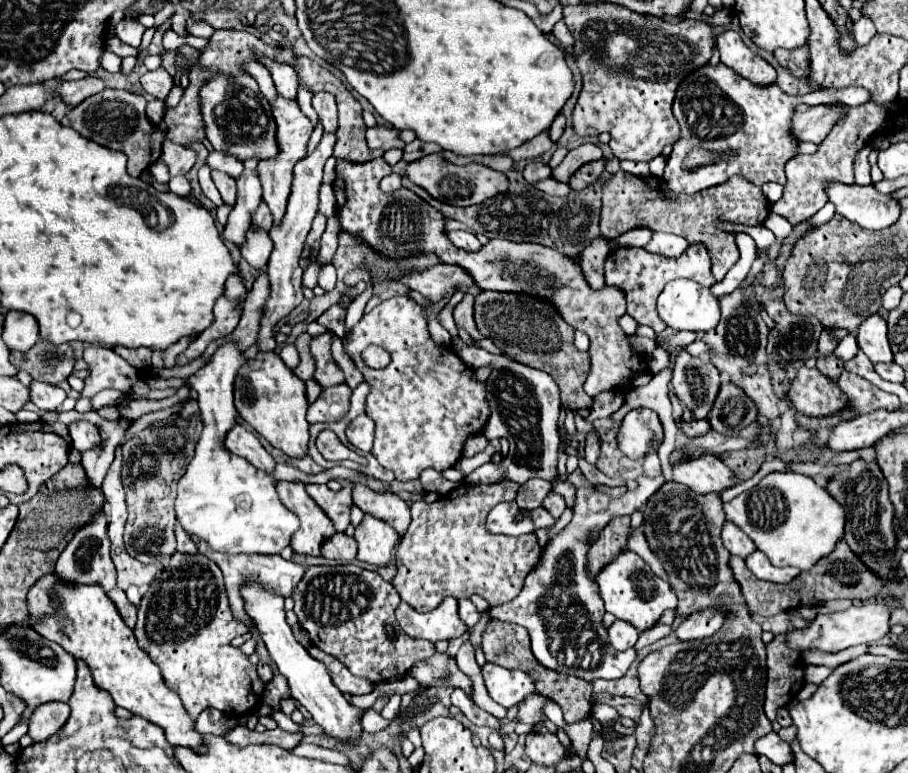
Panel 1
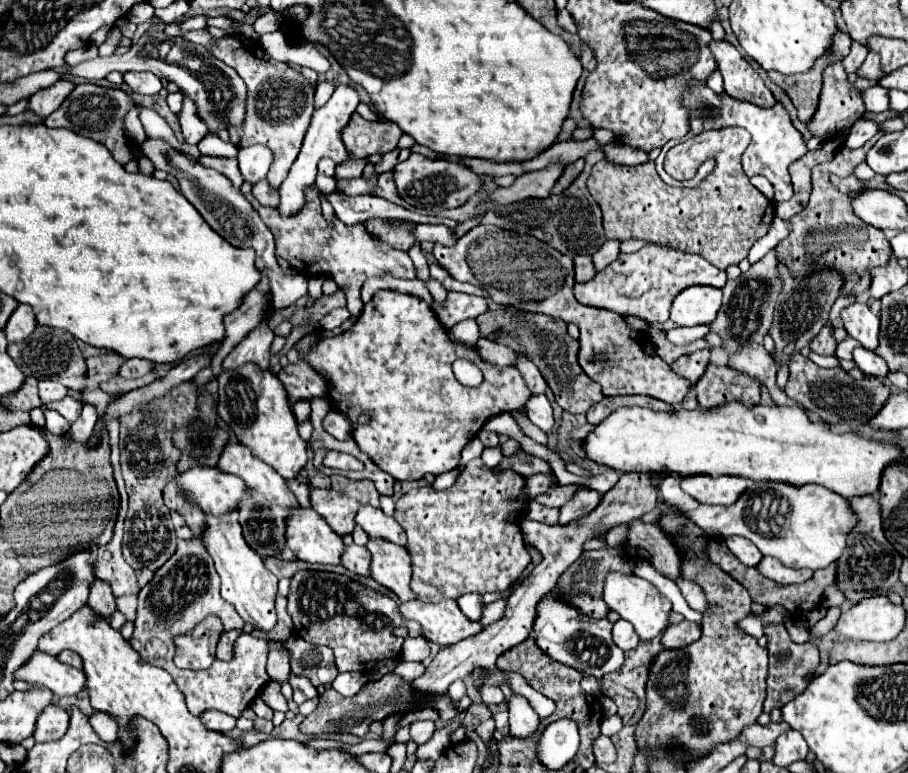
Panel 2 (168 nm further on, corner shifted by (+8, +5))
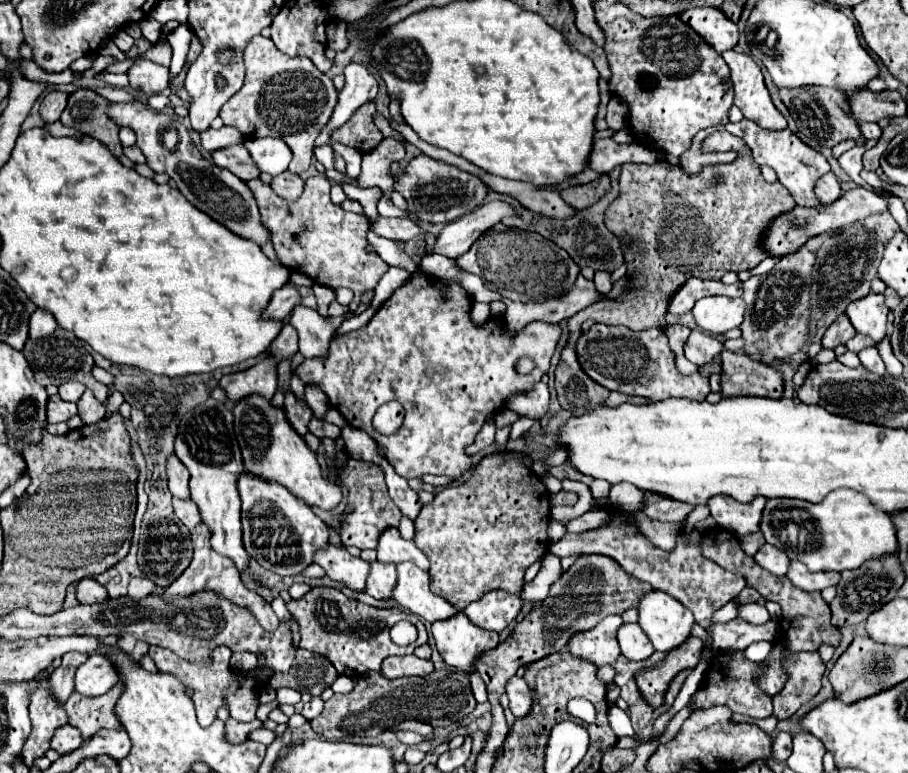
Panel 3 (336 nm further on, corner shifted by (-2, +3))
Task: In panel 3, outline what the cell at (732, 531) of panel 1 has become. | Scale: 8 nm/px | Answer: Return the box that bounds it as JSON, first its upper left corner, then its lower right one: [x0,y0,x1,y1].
[754,545,790,575]

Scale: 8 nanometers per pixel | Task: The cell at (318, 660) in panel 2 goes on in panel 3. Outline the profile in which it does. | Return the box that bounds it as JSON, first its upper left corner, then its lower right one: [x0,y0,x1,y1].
[268,649,336,695]

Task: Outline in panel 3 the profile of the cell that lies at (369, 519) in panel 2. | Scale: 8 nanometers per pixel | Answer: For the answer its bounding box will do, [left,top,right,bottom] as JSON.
[378,527,428,571]

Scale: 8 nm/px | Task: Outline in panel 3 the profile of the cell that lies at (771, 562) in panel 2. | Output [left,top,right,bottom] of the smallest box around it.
[786,561,840,591]

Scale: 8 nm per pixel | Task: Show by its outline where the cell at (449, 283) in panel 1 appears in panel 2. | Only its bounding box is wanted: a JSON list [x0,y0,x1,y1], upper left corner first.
[248,185,416,317]

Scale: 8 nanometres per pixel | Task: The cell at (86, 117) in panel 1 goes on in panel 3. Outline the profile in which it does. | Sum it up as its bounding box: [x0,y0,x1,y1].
[60,89,122,157]

